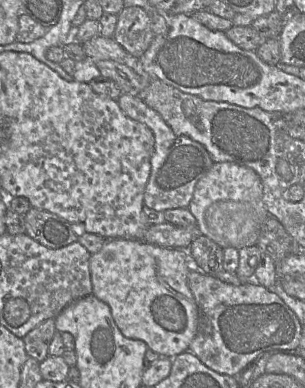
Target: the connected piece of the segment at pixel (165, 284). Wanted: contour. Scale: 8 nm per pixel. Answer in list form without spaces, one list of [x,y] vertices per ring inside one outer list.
[[[114,238],[90,257],[92,294],[109,305],[117,327],[126,338],[144,341],[160,357],[174,358],[188,351],[198,328],[198,308],[188,285],[190,270],[190,257],[184,250]]]

